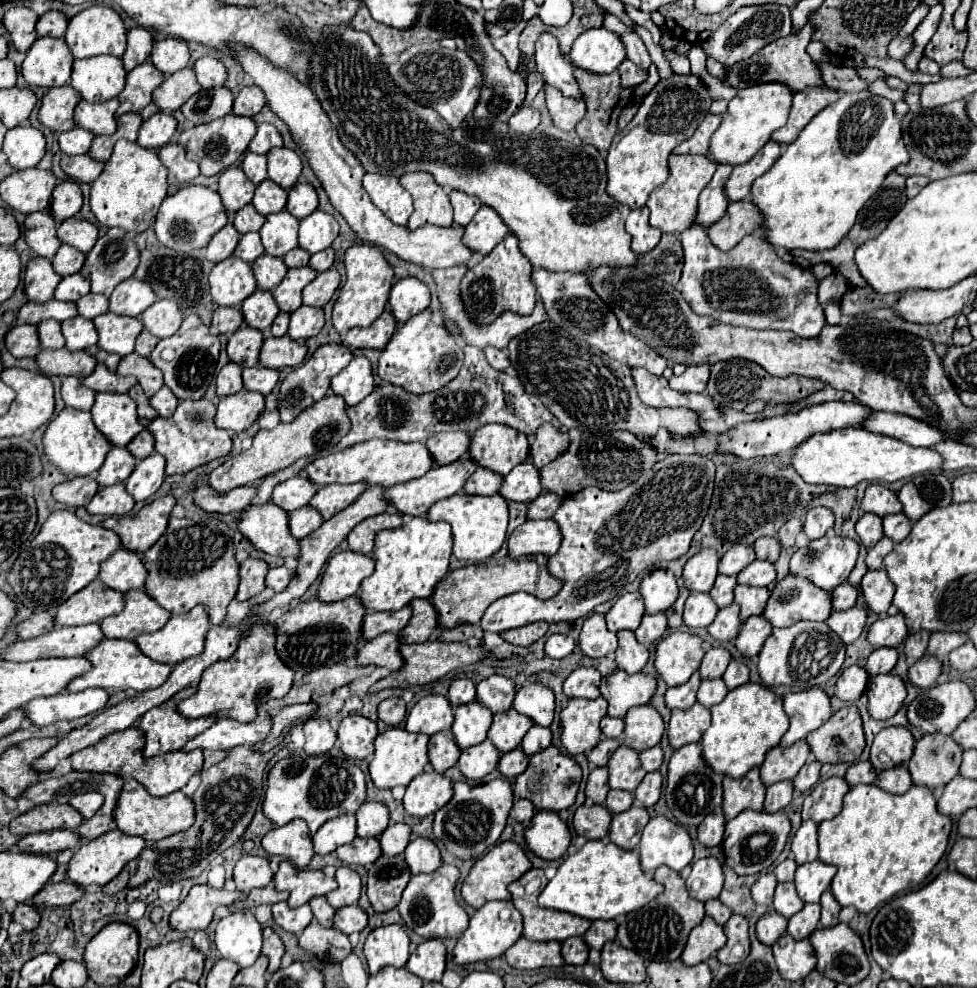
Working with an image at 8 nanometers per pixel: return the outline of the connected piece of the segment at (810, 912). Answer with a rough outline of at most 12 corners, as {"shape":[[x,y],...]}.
{"shape":[[805,904],[789,918],[787,932],[809,938],[819,924],[819,904]]}

